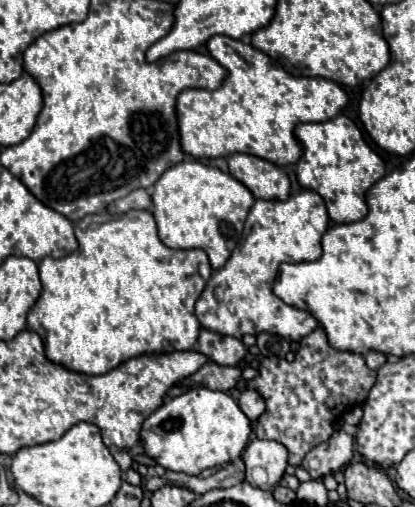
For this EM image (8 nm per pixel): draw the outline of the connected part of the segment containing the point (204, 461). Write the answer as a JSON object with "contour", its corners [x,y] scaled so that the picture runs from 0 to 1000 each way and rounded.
{"contour":[[[458,765],[453,773],[395,793],[342,836],[337,880],[400,927],[477,939],[487,927],[535,919],[573,903],[602,864],[607,832],[545,773]]]}

